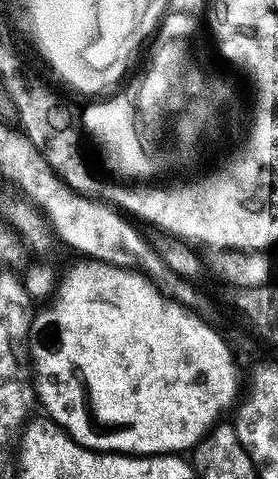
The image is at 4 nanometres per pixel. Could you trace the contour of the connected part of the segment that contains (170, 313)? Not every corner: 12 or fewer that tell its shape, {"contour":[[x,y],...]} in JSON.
{"contour":[[136,268],[59,275],[28,334],[87,450],[191,451],[233,347]]}

